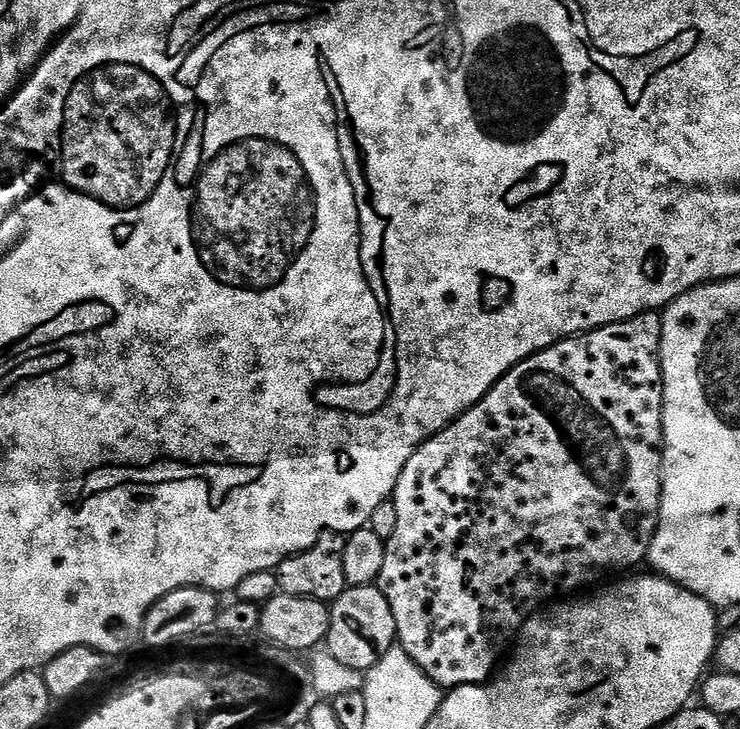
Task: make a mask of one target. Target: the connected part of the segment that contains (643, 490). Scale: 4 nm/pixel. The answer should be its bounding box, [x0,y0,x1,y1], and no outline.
[375,312,664,690]

